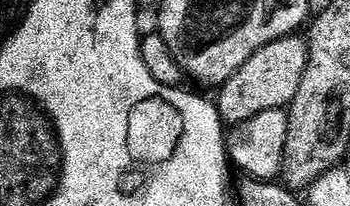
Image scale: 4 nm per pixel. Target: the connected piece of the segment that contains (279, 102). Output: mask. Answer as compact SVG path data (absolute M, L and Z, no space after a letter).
M302 35L281 37L279 41L268 43L268 47L260 47L260 51L256 51L256 55L252 55L252 59L217 90L216 104L223 122L233 127L264 111L286 109L300 91L308 61L309 44Z

